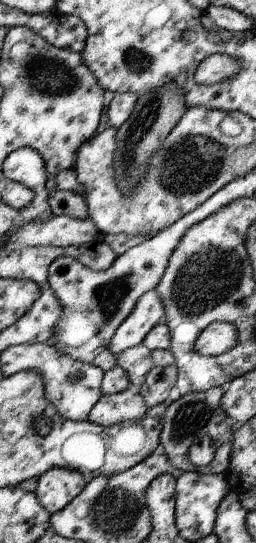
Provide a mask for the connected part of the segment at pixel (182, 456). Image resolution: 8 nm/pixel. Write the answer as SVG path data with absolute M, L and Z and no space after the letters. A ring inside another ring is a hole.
M224 387L212 388L207 392L182 395L179 400L168 406L163 422L162 446L166 452L167 460L176 469L182 471L197 470L198 474L225 474L230 466L230 452L232 451L232 428L224 422L225 411L221 408L221 399ZM207 435L213 440L223 442L216 451L215 458L208 465L194 468L188 461L188 450L193 441Z

